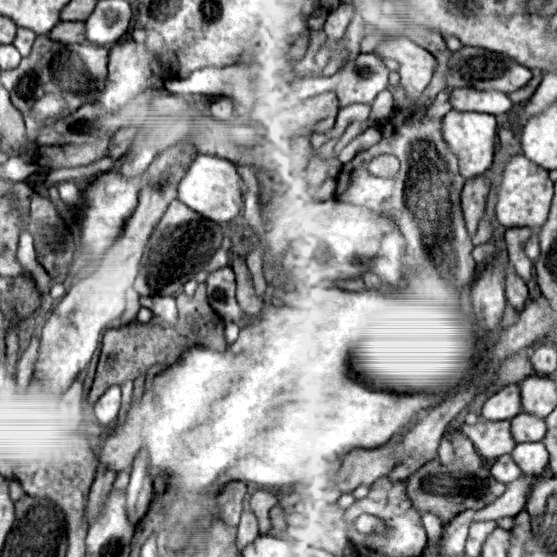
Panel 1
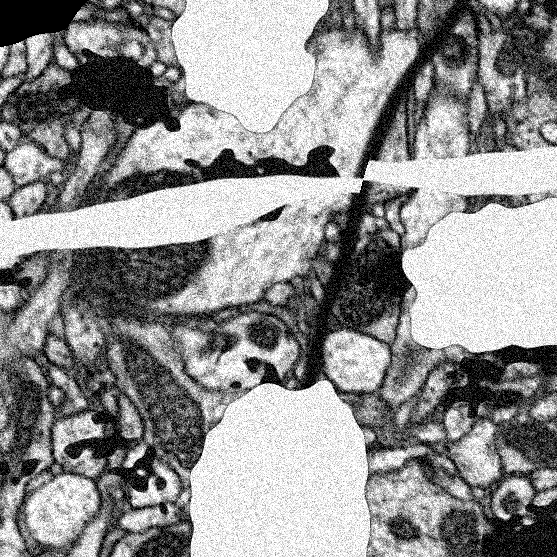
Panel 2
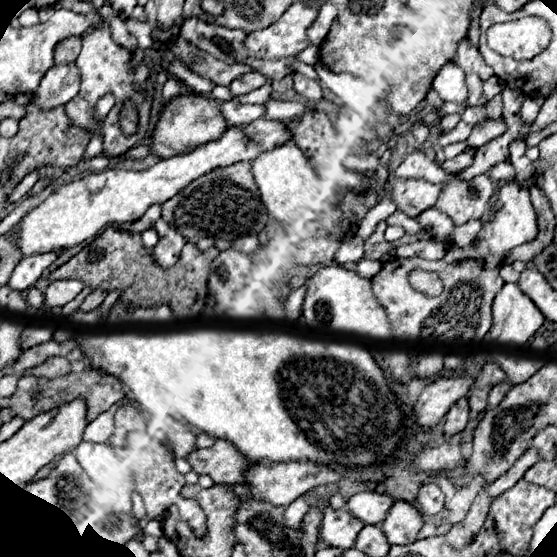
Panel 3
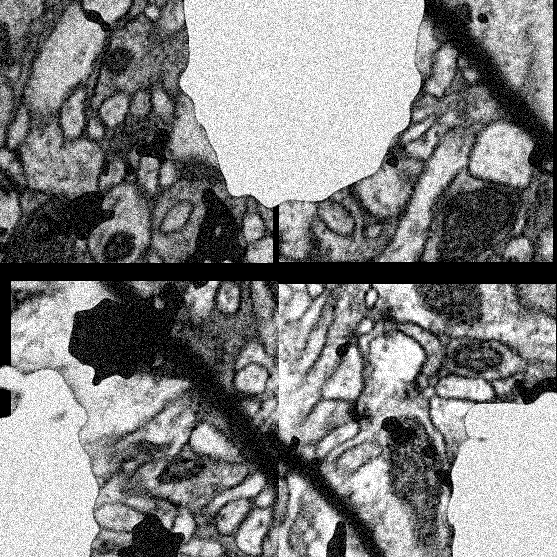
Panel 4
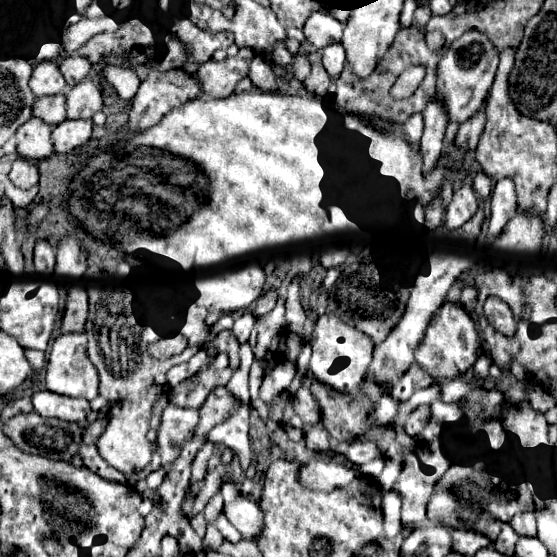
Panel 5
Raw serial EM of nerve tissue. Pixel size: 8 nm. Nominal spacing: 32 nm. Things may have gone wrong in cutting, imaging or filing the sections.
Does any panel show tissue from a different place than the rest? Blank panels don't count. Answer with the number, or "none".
none

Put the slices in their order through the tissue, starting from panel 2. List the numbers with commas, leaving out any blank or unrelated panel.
2, 1, 3, 5, 4

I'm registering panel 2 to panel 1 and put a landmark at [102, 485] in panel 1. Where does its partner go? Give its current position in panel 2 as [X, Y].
[405, 15]

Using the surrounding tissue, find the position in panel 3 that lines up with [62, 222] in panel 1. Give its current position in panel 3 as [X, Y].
[148, 109]

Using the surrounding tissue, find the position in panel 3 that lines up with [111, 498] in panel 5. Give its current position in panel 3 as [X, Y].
[554, 183]

